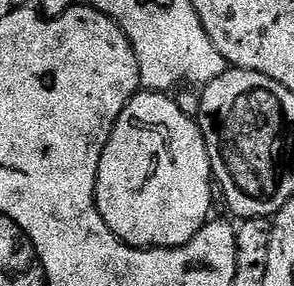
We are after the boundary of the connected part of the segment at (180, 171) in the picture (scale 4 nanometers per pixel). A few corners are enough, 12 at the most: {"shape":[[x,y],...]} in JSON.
{"shape":[[139,91],[94,194],[129,247],[185,246],[210,219],[203,131]]}

